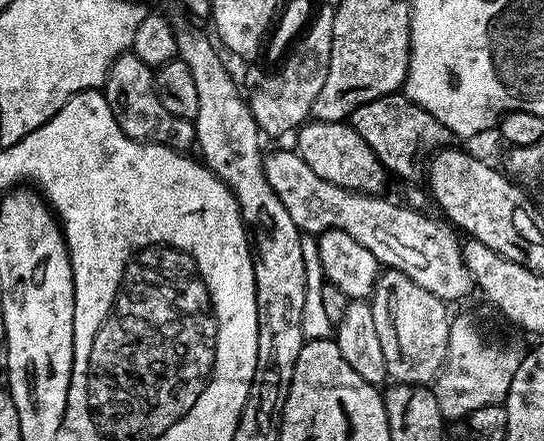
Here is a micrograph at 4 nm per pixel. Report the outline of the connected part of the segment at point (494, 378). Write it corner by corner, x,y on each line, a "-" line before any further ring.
460,316
449,326
449,348
444,367
434,381
438,406
445,418
467,418
478,406
503,404
508,398
508,384
518,370
521,353
507,352
496,344
487,344
468,316

